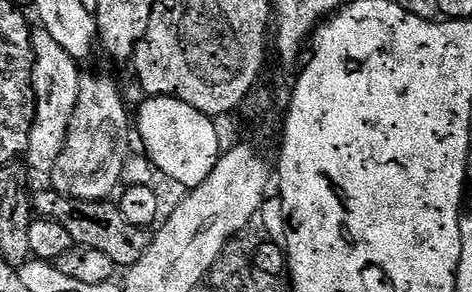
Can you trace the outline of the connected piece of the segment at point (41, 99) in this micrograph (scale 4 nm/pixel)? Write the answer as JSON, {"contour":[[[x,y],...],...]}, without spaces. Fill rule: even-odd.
{"contour":[[[41,25],[32,29],[31,43],[35,56],[32,85],[36,107],[24,159],[33,174],[50,175],[64,150],[69,119],[72,118],[78,101],[82,71],[78,69],[77,60],[66,53]]]}

